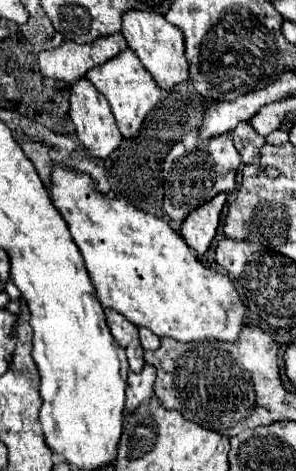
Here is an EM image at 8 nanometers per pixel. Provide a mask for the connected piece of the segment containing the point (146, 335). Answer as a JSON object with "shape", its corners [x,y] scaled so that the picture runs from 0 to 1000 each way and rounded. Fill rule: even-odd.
{"shape":[[[466,696],[466,709],[473,709],[473,730],[480,730],[486,743],[520,743],[520,739],[534,739],[541,718],[520,713],[520,705],[507,705],[507,701],[493,701],[493,696]]]}

